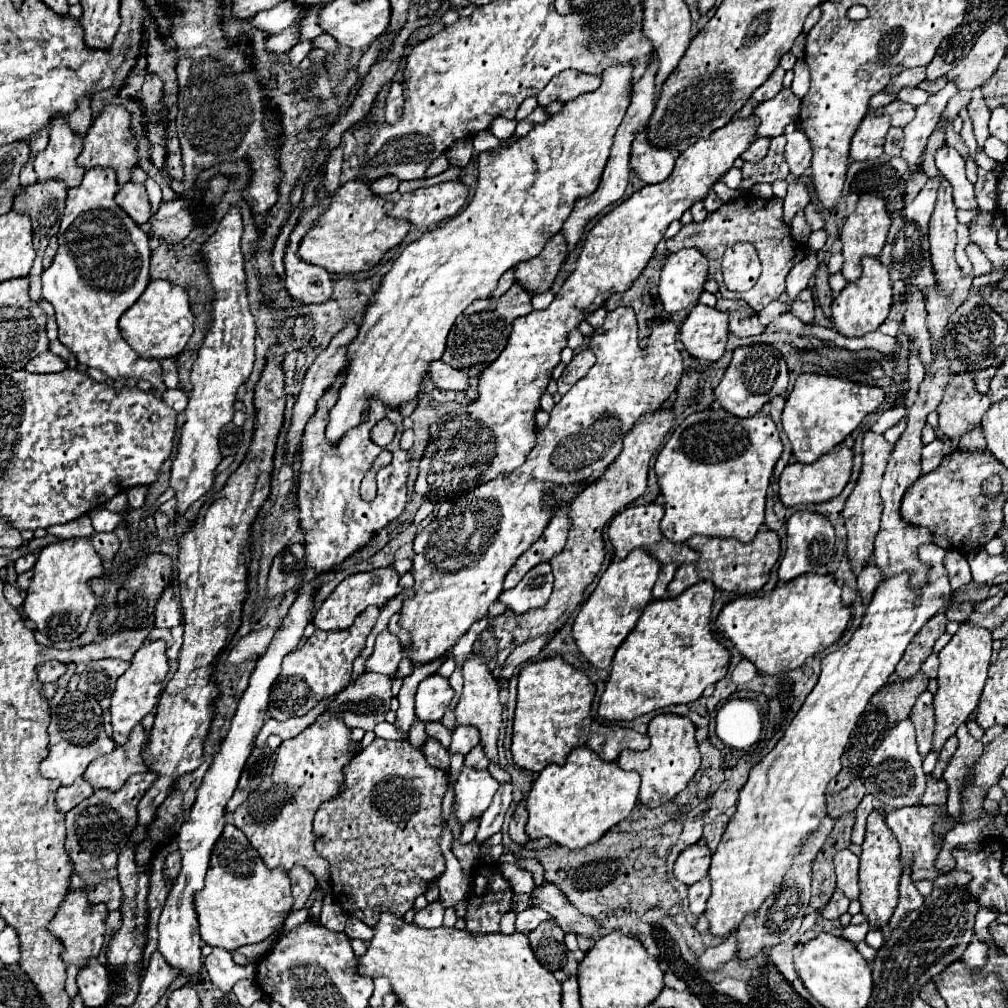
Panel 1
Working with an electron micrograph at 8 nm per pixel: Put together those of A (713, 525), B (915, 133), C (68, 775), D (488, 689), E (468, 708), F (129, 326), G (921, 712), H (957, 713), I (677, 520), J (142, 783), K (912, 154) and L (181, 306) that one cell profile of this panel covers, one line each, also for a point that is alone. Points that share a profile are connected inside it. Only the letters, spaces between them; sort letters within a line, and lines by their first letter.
A I
B K
C
D E
F L
G
H
J

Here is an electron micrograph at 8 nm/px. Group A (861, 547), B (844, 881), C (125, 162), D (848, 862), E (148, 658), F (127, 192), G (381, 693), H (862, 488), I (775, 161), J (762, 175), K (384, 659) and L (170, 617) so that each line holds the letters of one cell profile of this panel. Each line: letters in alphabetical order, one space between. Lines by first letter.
A H
B D
C
E
F
G
I J
K
L

